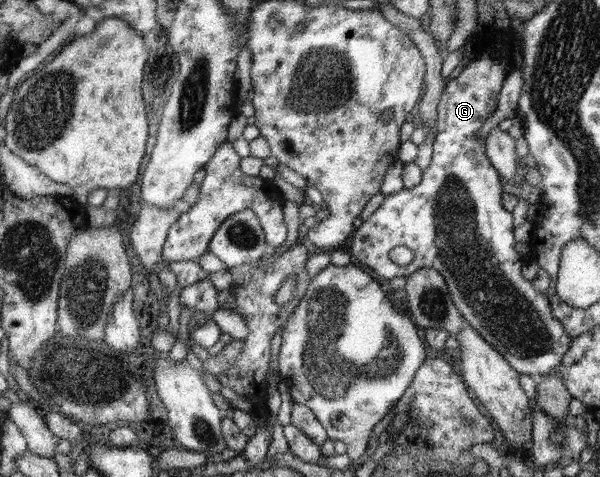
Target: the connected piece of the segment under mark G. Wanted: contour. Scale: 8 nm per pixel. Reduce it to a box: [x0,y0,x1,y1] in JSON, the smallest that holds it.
[347,16,571,378]

